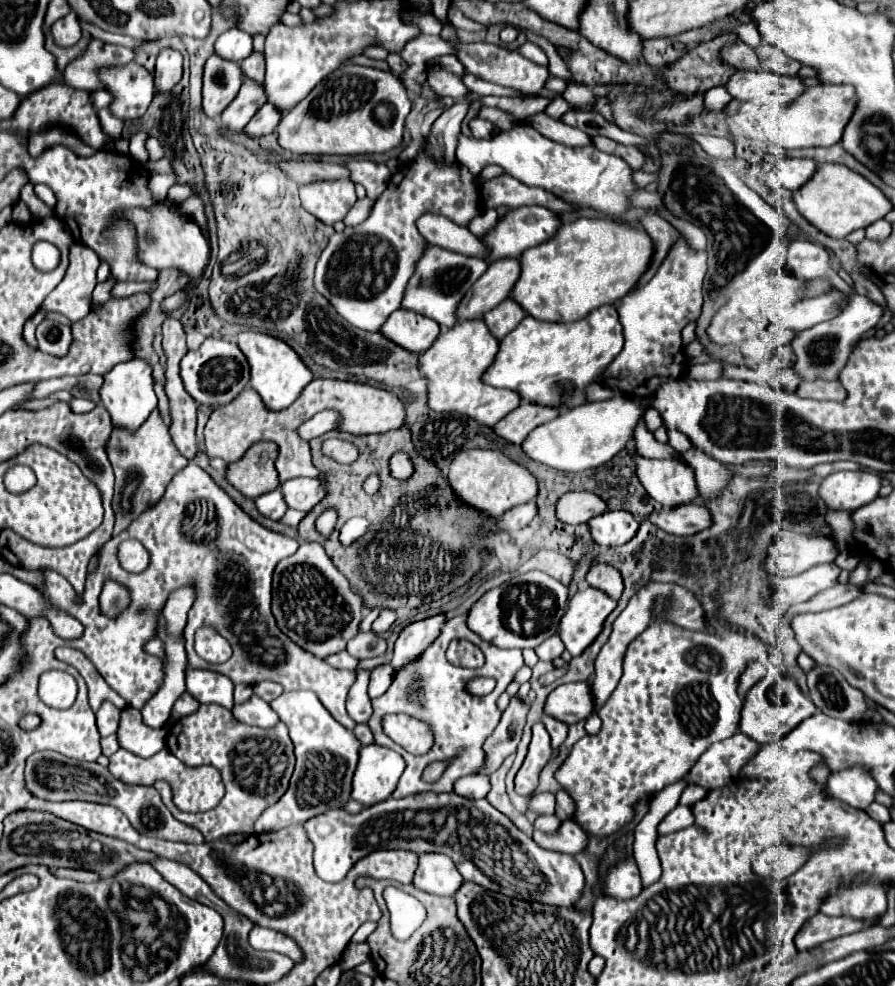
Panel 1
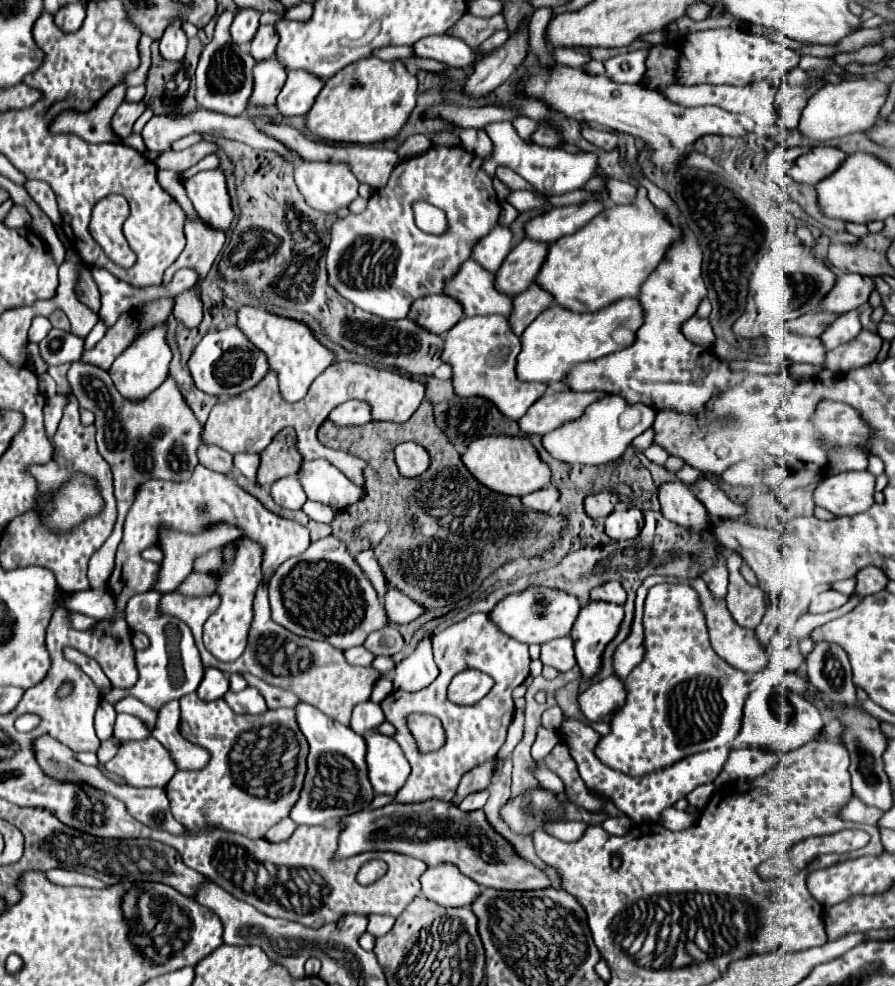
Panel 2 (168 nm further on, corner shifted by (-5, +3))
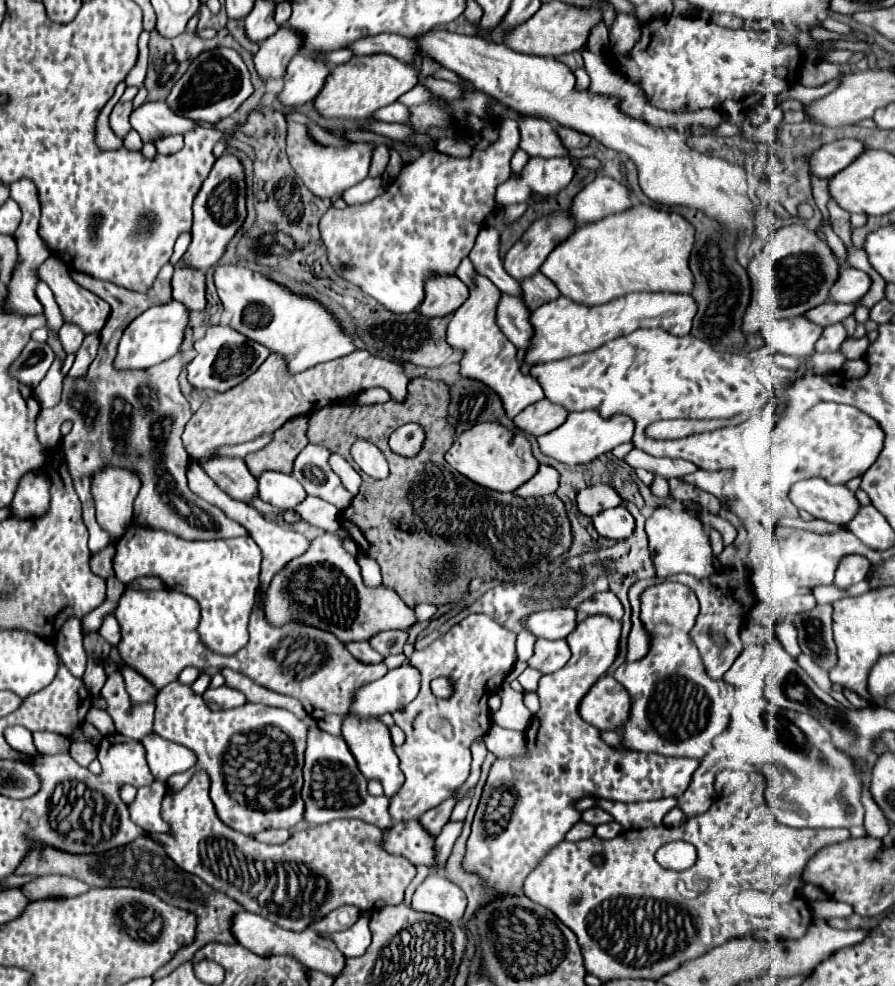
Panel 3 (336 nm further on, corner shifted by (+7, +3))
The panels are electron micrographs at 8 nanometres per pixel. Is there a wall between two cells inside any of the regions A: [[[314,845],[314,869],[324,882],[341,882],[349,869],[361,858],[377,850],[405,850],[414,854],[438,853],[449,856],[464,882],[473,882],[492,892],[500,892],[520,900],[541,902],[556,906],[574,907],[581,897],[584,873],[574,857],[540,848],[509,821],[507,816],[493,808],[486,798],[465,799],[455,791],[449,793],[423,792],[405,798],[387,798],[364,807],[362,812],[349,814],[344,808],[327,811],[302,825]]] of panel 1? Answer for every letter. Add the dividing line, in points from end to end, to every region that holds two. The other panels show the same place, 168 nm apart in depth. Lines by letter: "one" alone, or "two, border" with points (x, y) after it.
A: one

